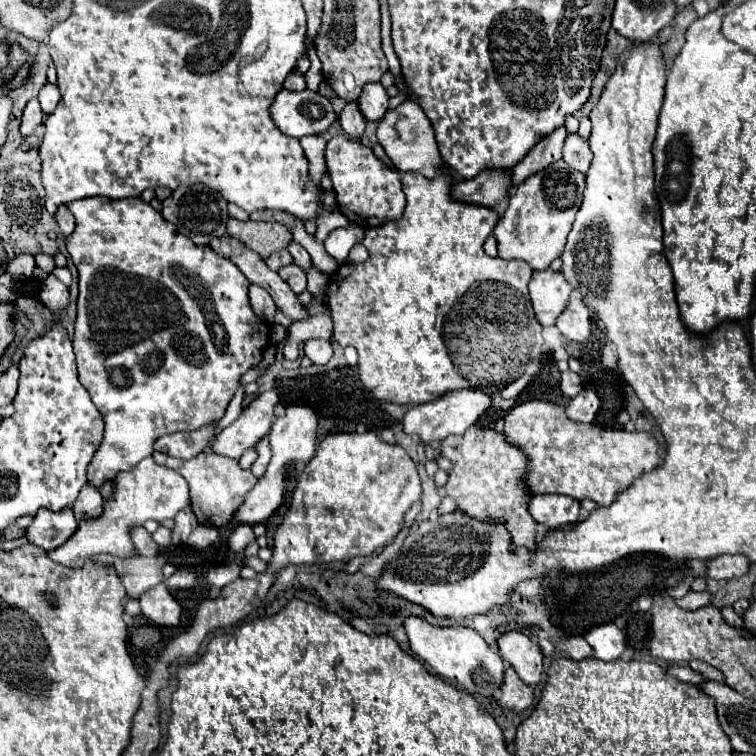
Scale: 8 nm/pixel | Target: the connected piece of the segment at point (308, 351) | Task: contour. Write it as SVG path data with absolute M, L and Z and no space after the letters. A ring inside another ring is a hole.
M306 340L304 354L312 360L312 364L326 364L332 358L332 344L328 340Z

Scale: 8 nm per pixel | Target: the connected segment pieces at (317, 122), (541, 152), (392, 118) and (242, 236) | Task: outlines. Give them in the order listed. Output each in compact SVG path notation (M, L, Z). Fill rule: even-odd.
M312 90L278 92L270 114L278 128L292 138L322 134L336 120L336 112L330 100Z
M558 126L550 136L544 136L514 168L512 168L512 182L514 188L526 180L530 174L550 166L552 162L562 158L562 146L564 146L564 138L566 138L566 128Z
M404 100L398 108L388 110L386 116L378 124L378 142L382 144L386 156L400 172L418 172L422 176L438 176L438 168L442 168L442 158L438 152L434 128L428 116L422 112L418 104L412 100Z
M230 218L226 232L230 238L240 240L248 250L260 254L260 258L268 258L272 252L286 248L286 244L292 240L286 226L270 222L238 222Z

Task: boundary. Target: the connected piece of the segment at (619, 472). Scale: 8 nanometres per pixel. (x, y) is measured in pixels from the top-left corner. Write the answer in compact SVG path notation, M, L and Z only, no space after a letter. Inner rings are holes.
M530 400L512 408L504 418L504 434L508 442L520 446L530 458L530 474L526 476L526 486L532 494L564 494L576 500L590 498L598 506L610 506L616 496L628 490L638 476L652 472L662 462L660 444L652 434L580 424L570 420L562 406L542 400Z

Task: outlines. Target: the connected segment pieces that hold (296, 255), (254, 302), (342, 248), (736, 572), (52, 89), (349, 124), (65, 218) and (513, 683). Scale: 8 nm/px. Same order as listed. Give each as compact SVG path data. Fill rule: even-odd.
M292 240L292 242L288 244L288 252L292 254L292 258L294 258L294 262L296 262L298 266L302 266L304 270L308 270L308 268L310 268L310 256L306 254L306 250L304 250L298 242L294 242L294 240Z
M250 286L250 306L254 310L256 316L260 316L264 322L268 322L270 326L274 324L274 316L276 316L276 304L270 298L270 294L260 288L260 286Z
M348 224L346 228L336 228L328 234L324 246L328 250L330 256L334 256L340 264L346 262L350 250L364 240L364 230L360 226L354 226L354 224Z
M716 556L708 562L706 576L714 580L730 580L730 578L740 578L748 572L750 560L746 556Z
M44 84L40 94L38 94L38 100L40 100L40 106L46 114L52 114L54 108L58 106L60 102L60 92L58 92L58 86L56 84Z
M348 102L344 110L340 112L340 126L350 134L352 138L360 138L365 131L367 120L359 110L358 102Z
M64 206L56 210L56 220L58 220L58 224L60 224L64 234L70 234L74 230L74 218L72 218L72 214Z
M508 668L504 672L504 682L500 686L502 690L502 696L500 696L500 706L508 708L508 710L514 710L514 712L524 712L532 700L534 700L534 694L532 694L532 688L526 686L514 668Z

